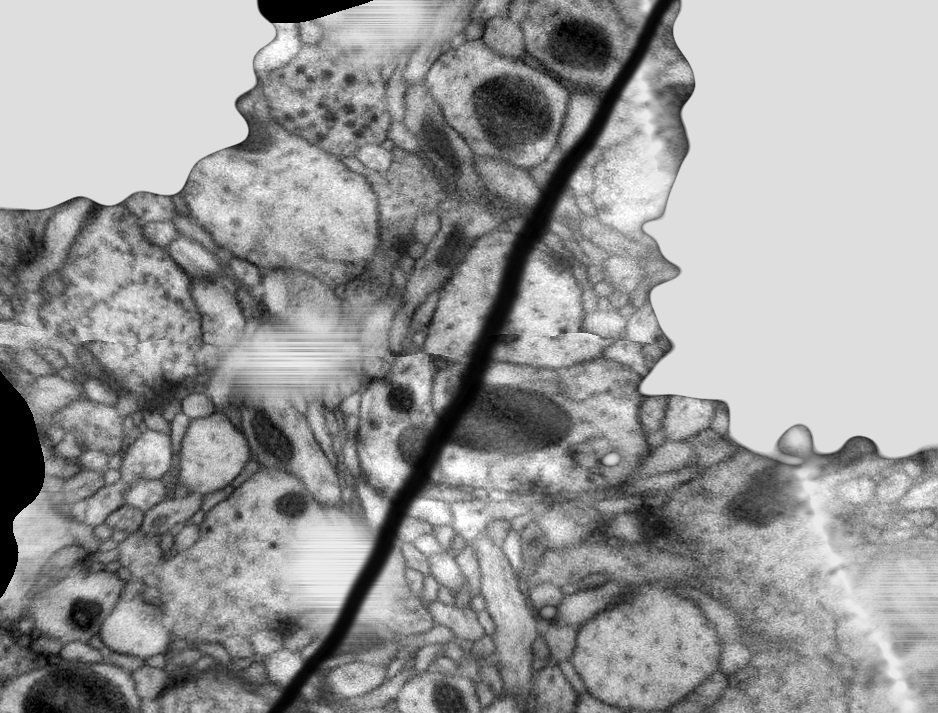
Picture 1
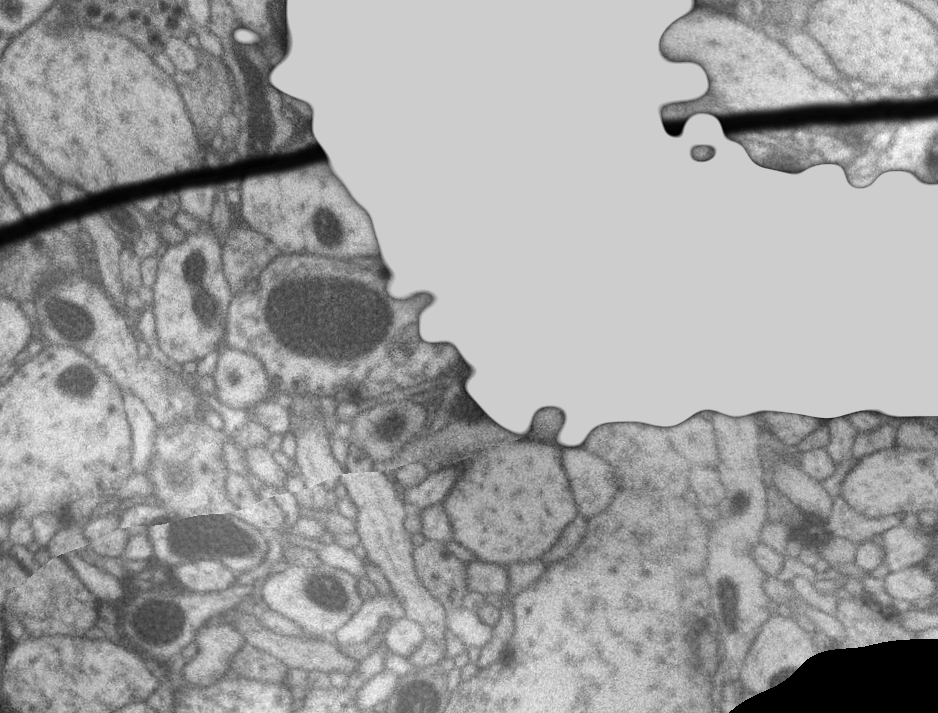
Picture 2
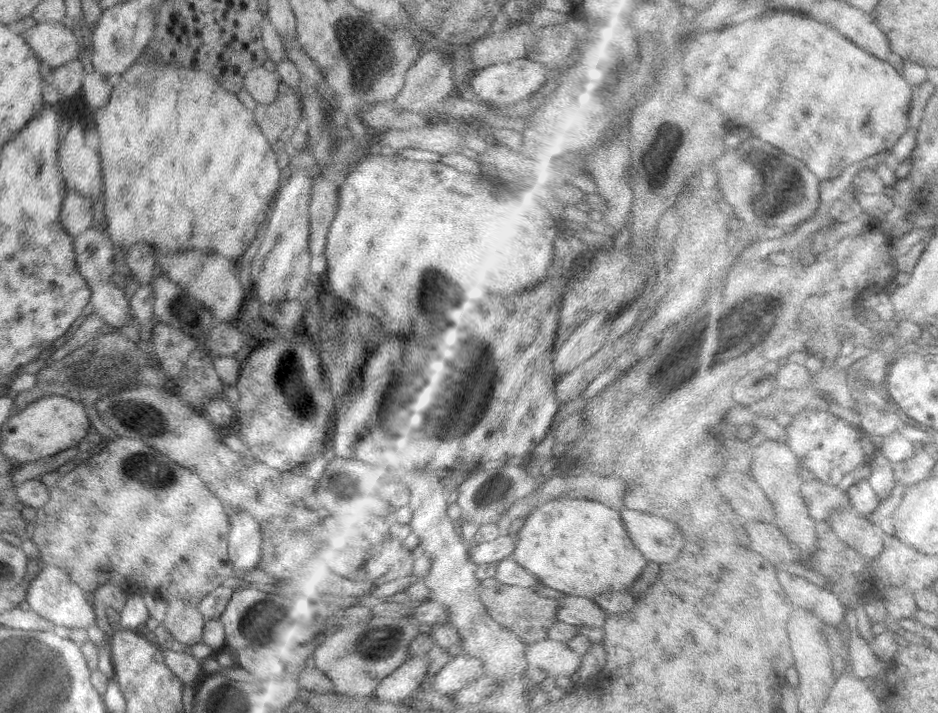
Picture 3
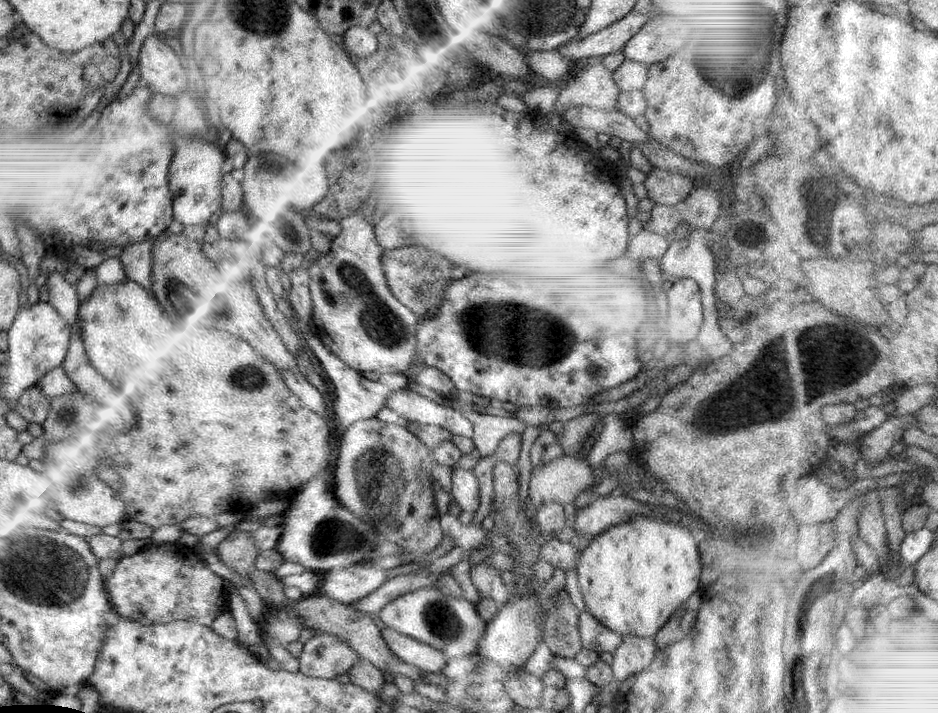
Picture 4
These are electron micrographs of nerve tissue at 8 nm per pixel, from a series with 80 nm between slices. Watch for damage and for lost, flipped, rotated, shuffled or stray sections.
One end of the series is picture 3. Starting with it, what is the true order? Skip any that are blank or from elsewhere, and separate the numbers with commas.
3, 2, 1, 4

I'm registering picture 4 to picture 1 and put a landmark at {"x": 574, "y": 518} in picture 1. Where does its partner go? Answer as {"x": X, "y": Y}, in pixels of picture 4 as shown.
{"x": 575, "y": 433}

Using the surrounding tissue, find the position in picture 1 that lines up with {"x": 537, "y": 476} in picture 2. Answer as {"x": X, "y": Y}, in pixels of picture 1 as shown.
{"x": 677, "y": 623}

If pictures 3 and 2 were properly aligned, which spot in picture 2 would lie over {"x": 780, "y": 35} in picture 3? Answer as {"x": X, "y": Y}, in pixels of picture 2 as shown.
{"x": 687, "y": 31}

